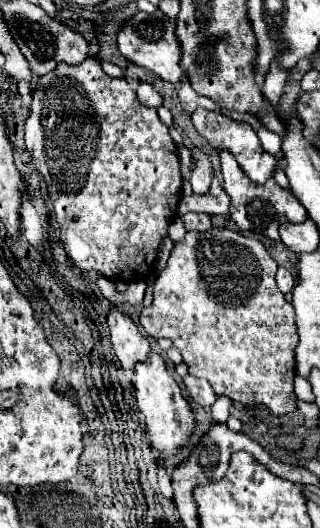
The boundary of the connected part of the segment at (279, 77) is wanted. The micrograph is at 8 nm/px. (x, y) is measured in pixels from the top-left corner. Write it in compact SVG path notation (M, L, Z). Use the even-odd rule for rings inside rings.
M273 60L273 62L271 62L271 70L269 70L269 74L265 76L263 96L265 96L269 102L277 104L279 96L283 94L285 84L287 84L287 78L289 78L289 72L285 72L283 68L279 68L279 66L277 66L277 62Z

